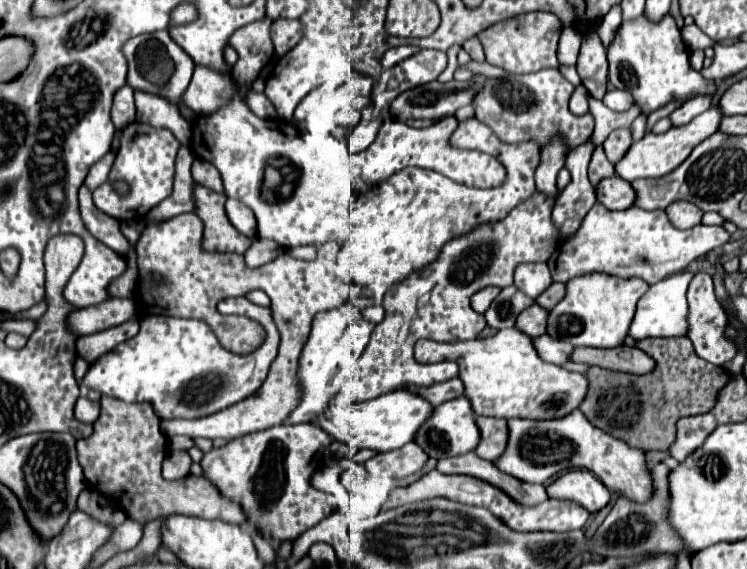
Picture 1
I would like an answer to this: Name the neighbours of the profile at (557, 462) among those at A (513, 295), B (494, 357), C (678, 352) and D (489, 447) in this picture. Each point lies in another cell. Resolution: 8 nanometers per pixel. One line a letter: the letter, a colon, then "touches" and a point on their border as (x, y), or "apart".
A: apart
B: touches (543, 419)
C: touches (609, 434)
D: touches (507, 440)

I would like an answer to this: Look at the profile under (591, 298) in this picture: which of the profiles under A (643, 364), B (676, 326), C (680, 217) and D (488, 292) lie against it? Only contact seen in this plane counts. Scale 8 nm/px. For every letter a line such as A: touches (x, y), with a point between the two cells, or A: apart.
A: touches (599, 347)
B: touches (635, 310)
C: apart
D: apart

